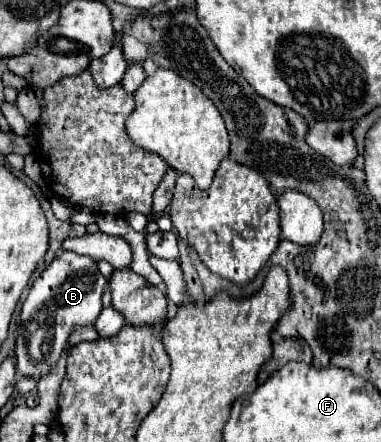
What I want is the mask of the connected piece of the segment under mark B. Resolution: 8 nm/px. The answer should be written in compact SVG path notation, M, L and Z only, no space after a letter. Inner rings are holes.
M63 252L57 256L33 282L27 300L23 302L21 310L21 322L17 328L17 372L23 376L31 376L35 380L41 380L49 374L49 368L57 364L57 360L63 354L63 348L69 340L69 336L81 328L93 326L101 312L101 294L107 280L97 270L97 262L93 262L87 256ZM37 338L41 340L41 352L43 360L35 362L29 354L29 340Z

